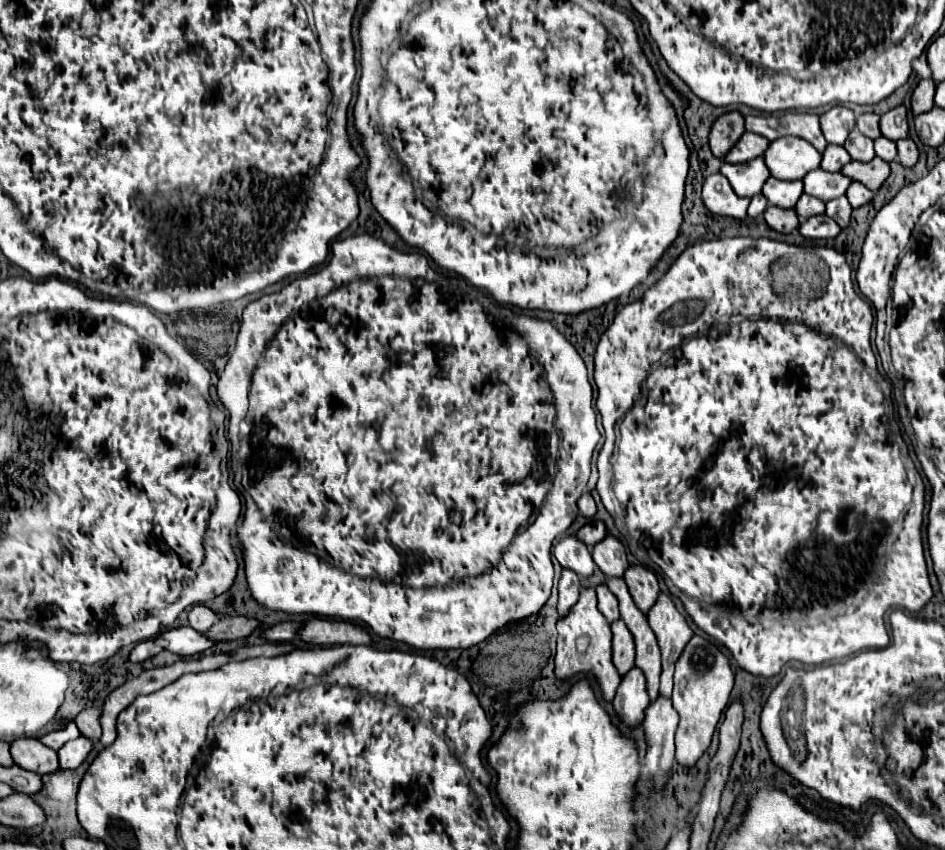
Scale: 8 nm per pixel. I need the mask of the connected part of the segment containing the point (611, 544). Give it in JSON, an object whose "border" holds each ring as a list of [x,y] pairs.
{"border":[[[607,533],[607,539],[603,539],[603,543],[595,543],[591,553],[593,553],[593,561],[599,565],[599,569],[605,575],[621,577],[629,567],[625,545],[611,533]]]}

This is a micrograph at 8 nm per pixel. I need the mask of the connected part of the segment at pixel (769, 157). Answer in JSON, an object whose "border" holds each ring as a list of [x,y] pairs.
{"border":[[[779,137],[763,153],[765,165],[775,179],[795,181],[821,165],[821,153],[799,137]]]}

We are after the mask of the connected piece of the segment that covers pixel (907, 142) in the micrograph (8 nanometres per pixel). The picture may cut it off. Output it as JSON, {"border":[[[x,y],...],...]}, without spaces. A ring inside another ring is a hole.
{"border":[[[899,139],[897,141],[897,149],[899,149],[899,161],[901,161],[901,165],[905,165],[905,167],[913,167],[915,163],[917,163],[917,159],[919,159],[919,151],[917,151],[917,145],[915,145],[915,141],[913,139]]]}

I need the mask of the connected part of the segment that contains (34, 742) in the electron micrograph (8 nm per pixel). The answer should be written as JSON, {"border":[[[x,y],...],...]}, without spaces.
{"border":[[[17,739],[11,743],[11,755],[19,767],[35,771],[39,775],[59,769],[57,751],[43,745],[39,739]]]}

